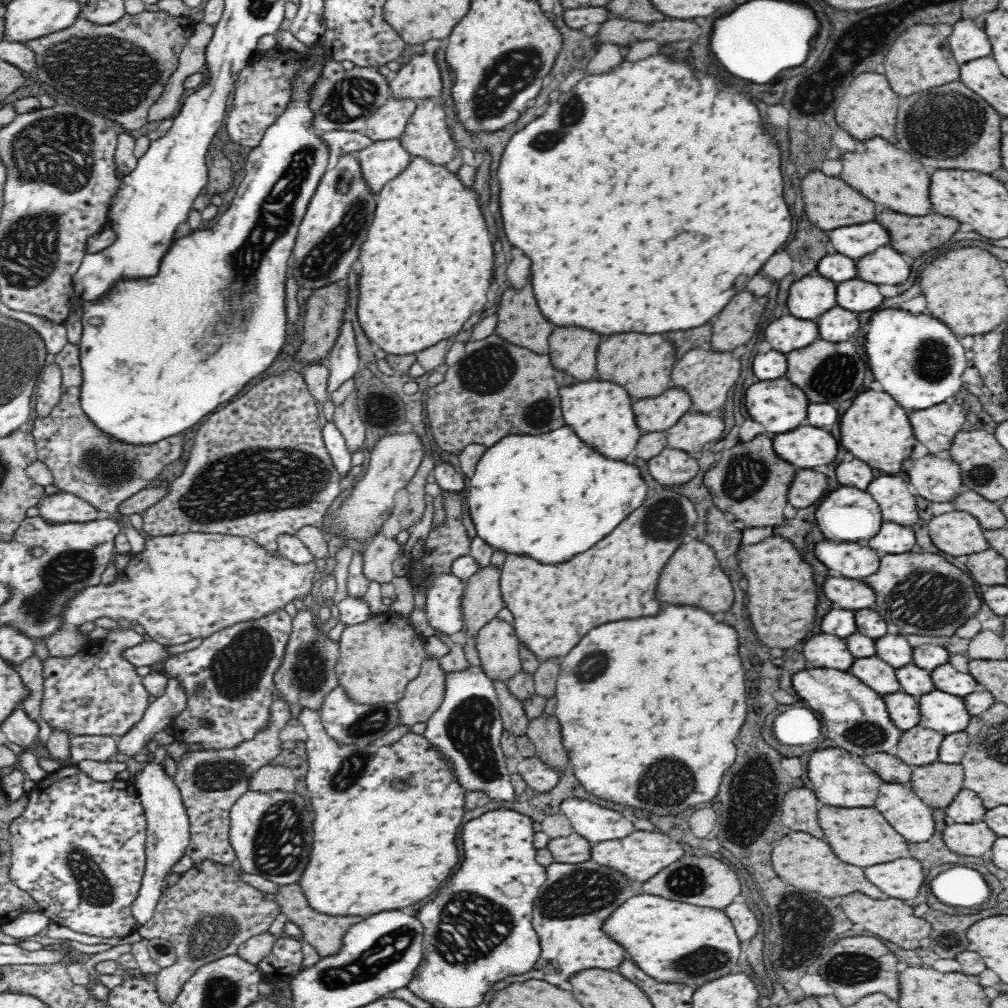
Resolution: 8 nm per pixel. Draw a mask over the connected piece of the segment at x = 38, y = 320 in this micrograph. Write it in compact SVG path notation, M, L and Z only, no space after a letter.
M6 309L3 314L32 327L42 337L48 354L56 356L67 345L67 328L64 323L56 324L41 316L10 309Z

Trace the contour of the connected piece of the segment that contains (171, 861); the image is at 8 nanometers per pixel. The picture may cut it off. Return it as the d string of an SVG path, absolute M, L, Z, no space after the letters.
M152 759L140 771L138 780L135 784L141 803L143 804L146 817L146 867L142 880L142 887L134 904L131 908L132 915L137 920L138 927L146 924L154 915L159 899L163 894L166 878L170 875L169 871L178 861L186 855L189 845L189 824L188 815L182 802L180 791L164 771L164 767L154 762Z

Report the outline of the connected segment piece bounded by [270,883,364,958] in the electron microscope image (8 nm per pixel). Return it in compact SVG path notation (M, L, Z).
M290 884L288 886L279 886L278 893L272 894L270 896L275 900L275 903L281 907L282 913L286 915L288 921L292 921L293 924L296 924L300 931L302 932L302 936L300 940L302 942L308 942L320 958L326 958L327 956L335 955L342 946L344 946L344 936L346 936L346 932L352 928L352 926L356 926L356 924L360 924L364 918L360 916L330 916L319 914L315 912L312 908L308 907L308 902L303 894L303 888L300 888L300 884Z

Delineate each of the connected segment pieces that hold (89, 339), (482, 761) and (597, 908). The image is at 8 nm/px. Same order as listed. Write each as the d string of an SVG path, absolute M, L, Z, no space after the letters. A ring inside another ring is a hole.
M301 56L303 59L309 59L313 67L304 69L301 75L293 80L293 99L289 102L288 108L276 119L276 122L266 132L260 141L260 144L251 150L245 152L244 179L236 195L230 204L230 207L211 229L192 231L189 235L174 238L170 242L170 250L160 258L158 264L158 272L150 276L140 276L140 278L127 278L120 276L120 280L116 280L112 284L112 288L102 294L96 300L85 301L82 305L82 334L80 334L80 368L81 368L81 386L79 390L79 402L83 412L89 417L89 420L101 431L105 436L112 437L116 441L122 441L127 446L152 446L159 440L164 440L172 436L182 434L182 430L194 426L204 414L212 412L216 406L220 406L222 402L227 404L230 398L235 396L258 374L262 374L268 368L278 350L284 346L286 342L286 296L285 282L289 271L288 259L292 254L292 248L296 242L298 234L298 226L304 218L307 210L308 202L314 195L314 191L319 186L322 176L328 170L328 145L318 137L318 132L310 127L310 122L314 118L314 113L308 109L308 100L310 100L310 88L314 88L316 78L320 76L320 66L325 64L324 57L318 56Z
M469 665L460 671L444 672L444 696L438 710L427 720L423 733L434 749L442 753L448 763L452 777L464 788L464 792L476 791L485 794L485 801L506 802L514 800L514 787L511 774L506 768L506 756L501 749L501 736L504 732L500 703L494 683L480 666Z
M592 860L581 864L559 864L556 861L550 864L546 882L532 906L532 927L536 928L540 940L539 960L550 962L538 962L532 972L511 976L506 980L522 983L536 978L558 986L583 970L614 970L619 967L624 960L624 948L603 932L602 922L630 896L637 896L632 884L626 876Z

